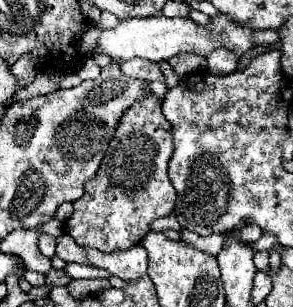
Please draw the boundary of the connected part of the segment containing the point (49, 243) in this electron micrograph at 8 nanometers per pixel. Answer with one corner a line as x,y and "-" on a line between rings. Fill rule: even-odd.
42,234
38,246
40,246
40,252
42,252
44,256
52,258
52,256
54,256
54,248
56,248
56,240
54,240
54,236
50,236
50,234

